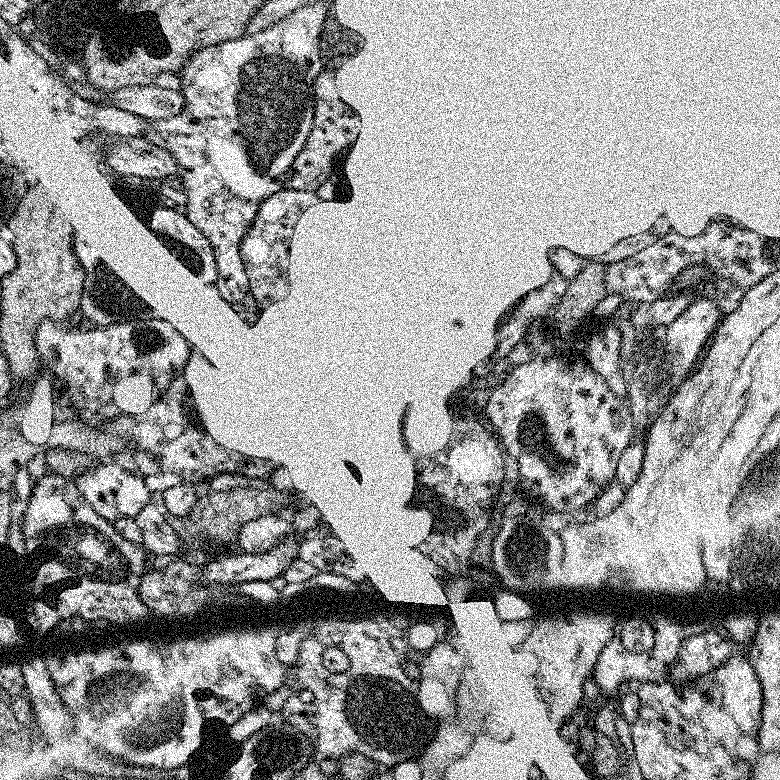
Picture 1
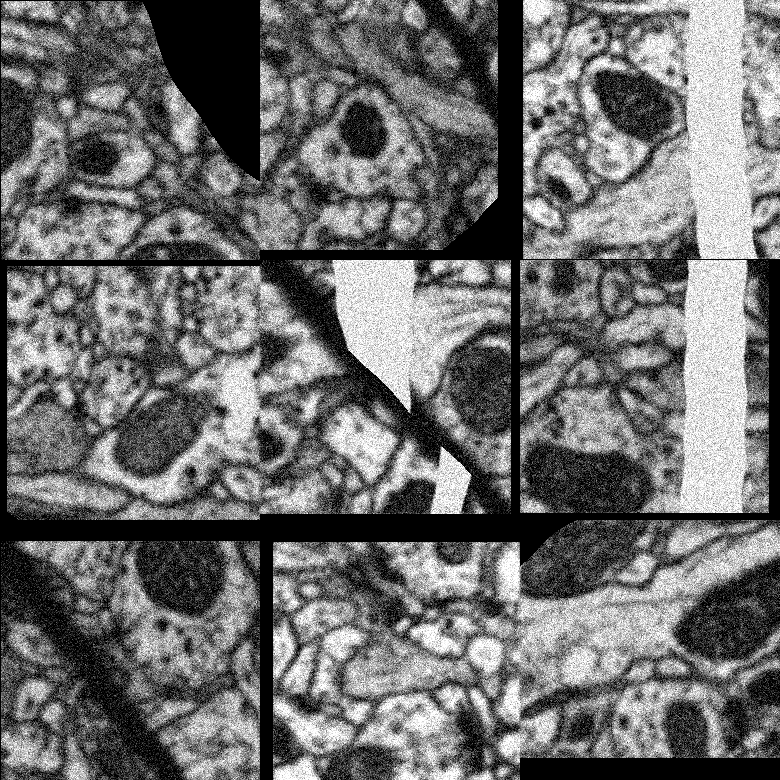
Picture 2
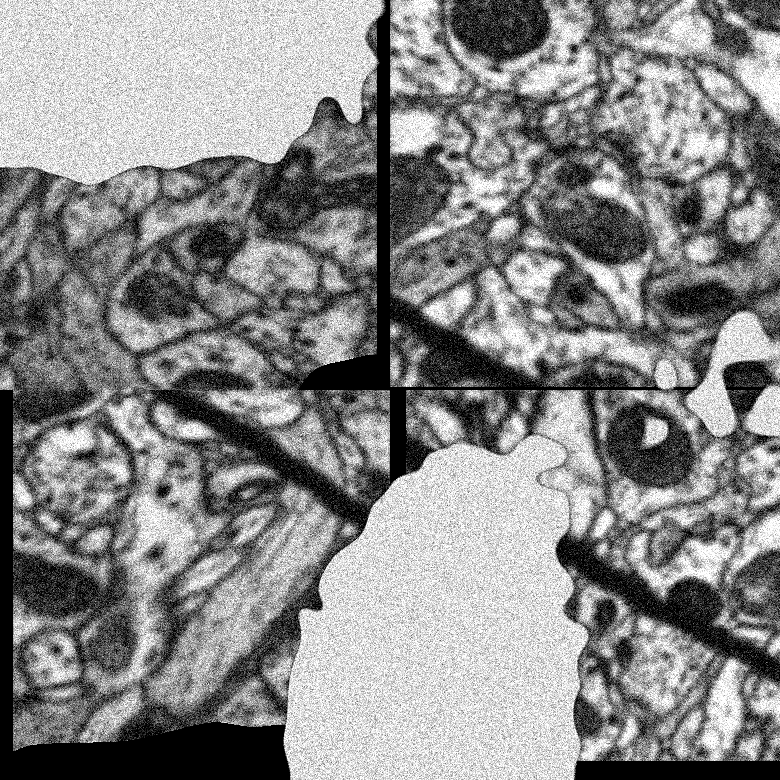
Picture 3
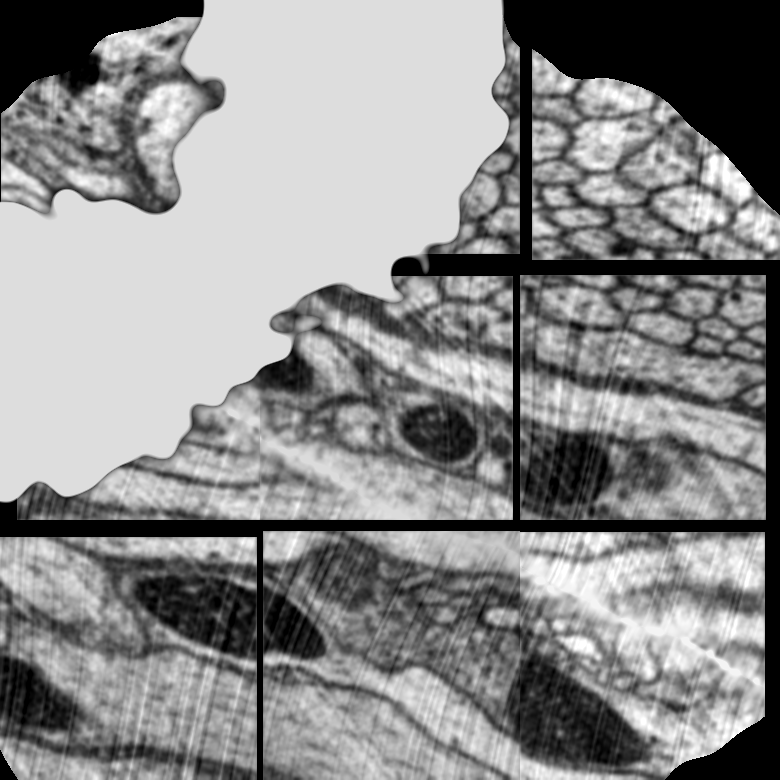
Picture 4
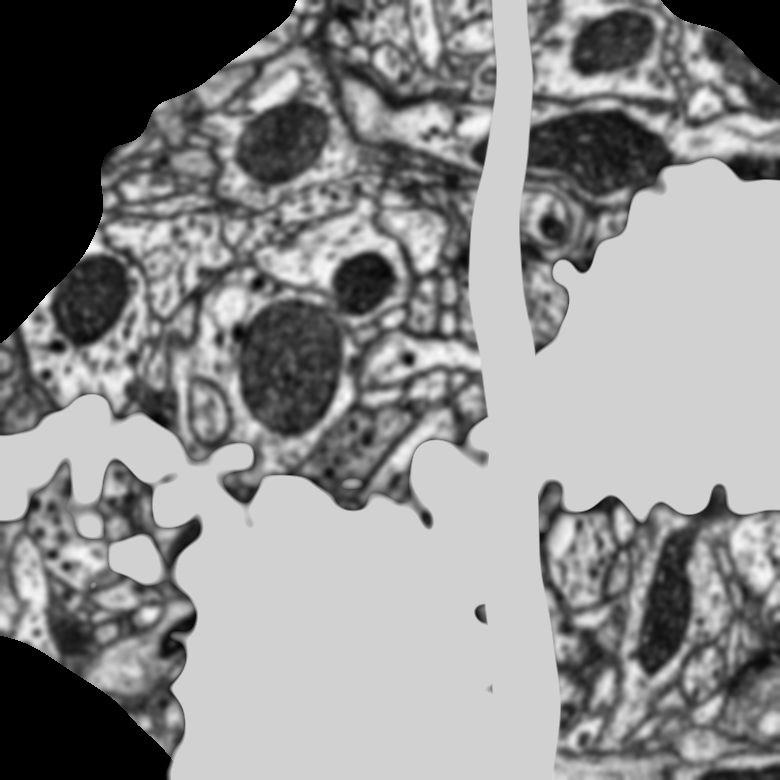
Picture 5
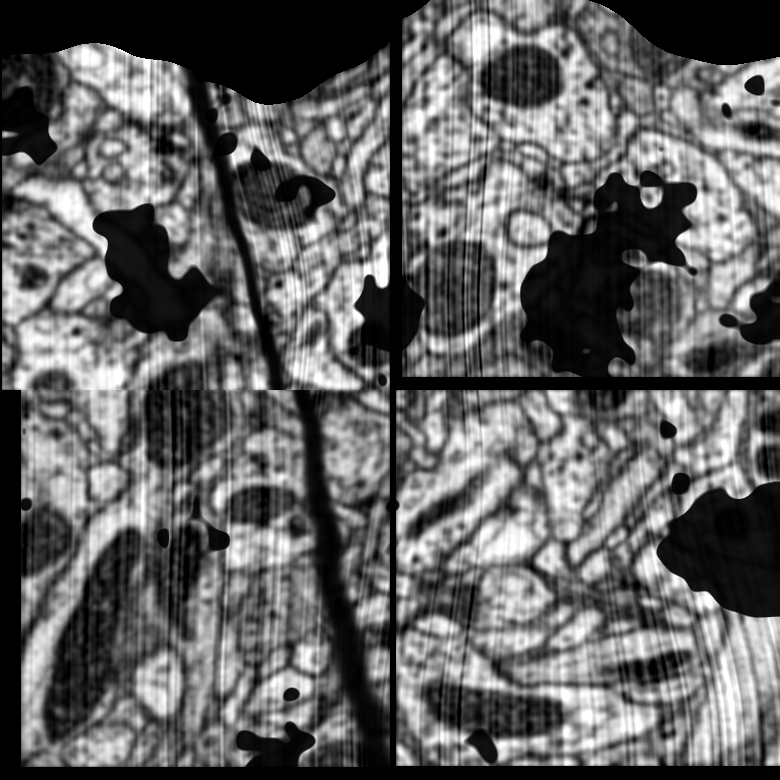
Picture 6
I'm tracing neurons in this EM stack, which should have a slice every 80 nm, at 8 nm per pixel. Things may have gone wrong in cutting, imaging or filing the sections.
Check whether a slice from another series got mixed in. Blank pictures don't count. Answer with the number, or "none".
4

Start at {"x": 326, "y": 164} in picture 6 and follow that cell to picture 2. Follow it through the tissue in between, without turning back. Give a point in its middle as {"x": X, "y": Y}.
{"x": 87, "y": 122}

